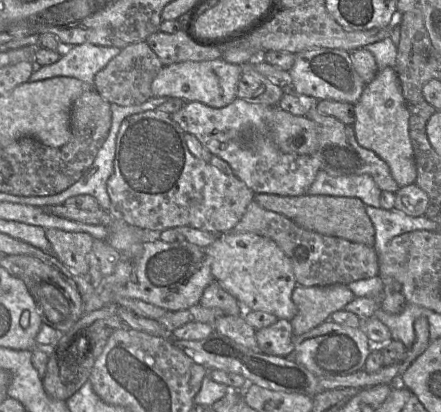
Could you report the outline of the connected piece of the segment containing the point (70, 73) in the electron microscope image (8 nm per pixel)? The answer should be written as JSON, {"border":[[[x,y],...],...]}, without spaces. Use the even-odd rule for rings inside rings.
{"border":[[[80,44],[67,47],[67,50],[56,63],[34,71],[28,82],[71,77],[87,83],[93,89],[95,75],[117,56],[121,49],[113,46]]]}

